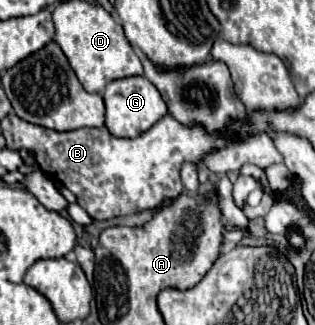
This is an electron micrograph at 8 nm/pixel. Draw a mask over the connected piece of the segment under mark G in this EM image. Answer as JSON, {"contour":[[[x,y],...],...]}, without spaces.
{"contour":[[[140,75],[110,81],[104,89],[104,103],[106,103],[106,127],[116,137],[138,137],[168,113],[164,99],[158,95],[158,89],[146,77]]]}

